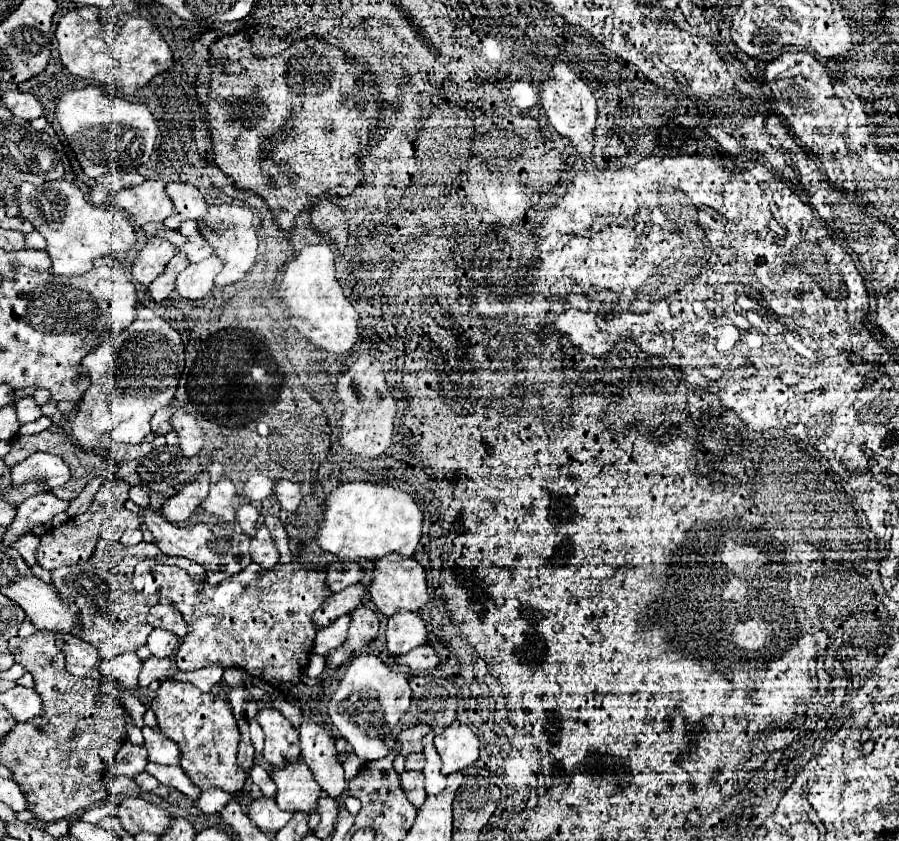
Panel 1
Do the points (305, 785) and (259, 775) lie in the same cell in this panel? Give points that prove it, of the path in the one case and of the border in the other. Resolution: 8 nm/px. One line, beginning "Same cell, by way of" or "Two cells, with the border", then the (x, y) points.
Two cells, with the border (270, 769), (271, 778), (274, 780), (274, 783), (277, 787), (275, 799)

